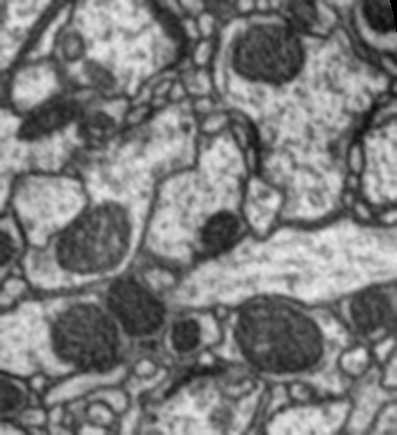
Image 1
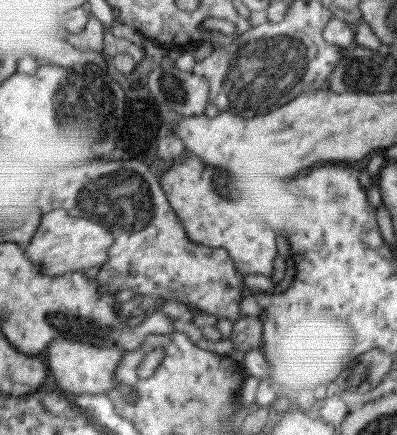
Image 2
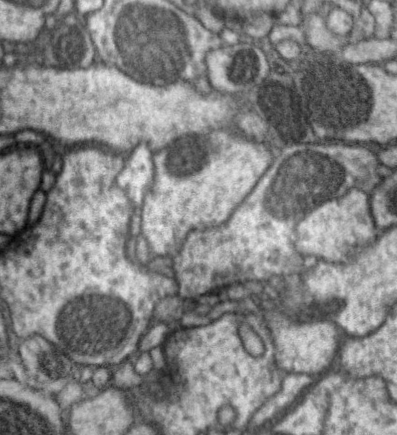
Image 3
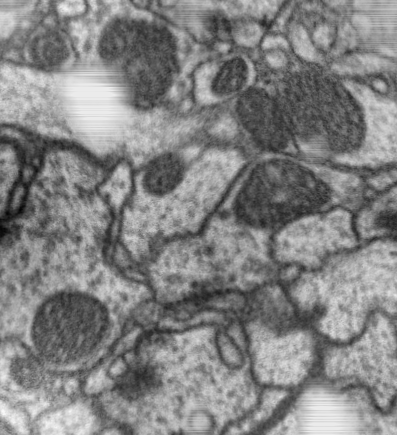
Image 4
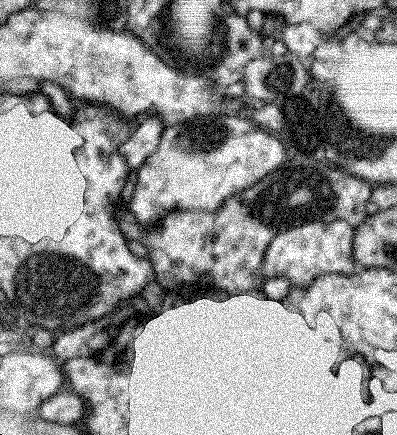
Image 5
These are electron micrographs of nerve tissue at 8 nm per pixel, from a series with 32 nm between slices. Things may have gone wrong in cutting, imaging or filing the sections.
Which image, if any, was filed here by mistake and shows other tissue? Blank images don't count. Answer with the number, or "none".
none

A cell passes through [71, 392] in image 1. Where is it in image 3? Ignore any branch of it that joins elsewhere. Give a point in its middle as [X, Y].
[372, 51]

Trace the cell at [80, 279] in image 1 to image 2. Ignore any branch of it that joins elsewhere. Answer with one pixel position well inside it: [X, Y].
[151, 254]

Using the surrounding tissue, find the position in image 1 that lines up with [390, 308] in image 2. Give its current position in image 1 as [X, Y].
[344, 79]

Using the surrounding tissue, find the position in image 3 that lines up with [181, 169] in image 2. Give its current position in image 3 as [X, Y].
[242, 149]

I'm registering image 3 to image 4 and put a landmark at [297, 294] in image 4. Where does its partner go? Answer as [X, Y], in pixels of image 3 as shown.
[316, 285]

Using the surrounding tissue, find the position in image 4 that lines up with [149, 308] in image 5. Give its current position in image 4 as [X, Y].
[154, 323]

